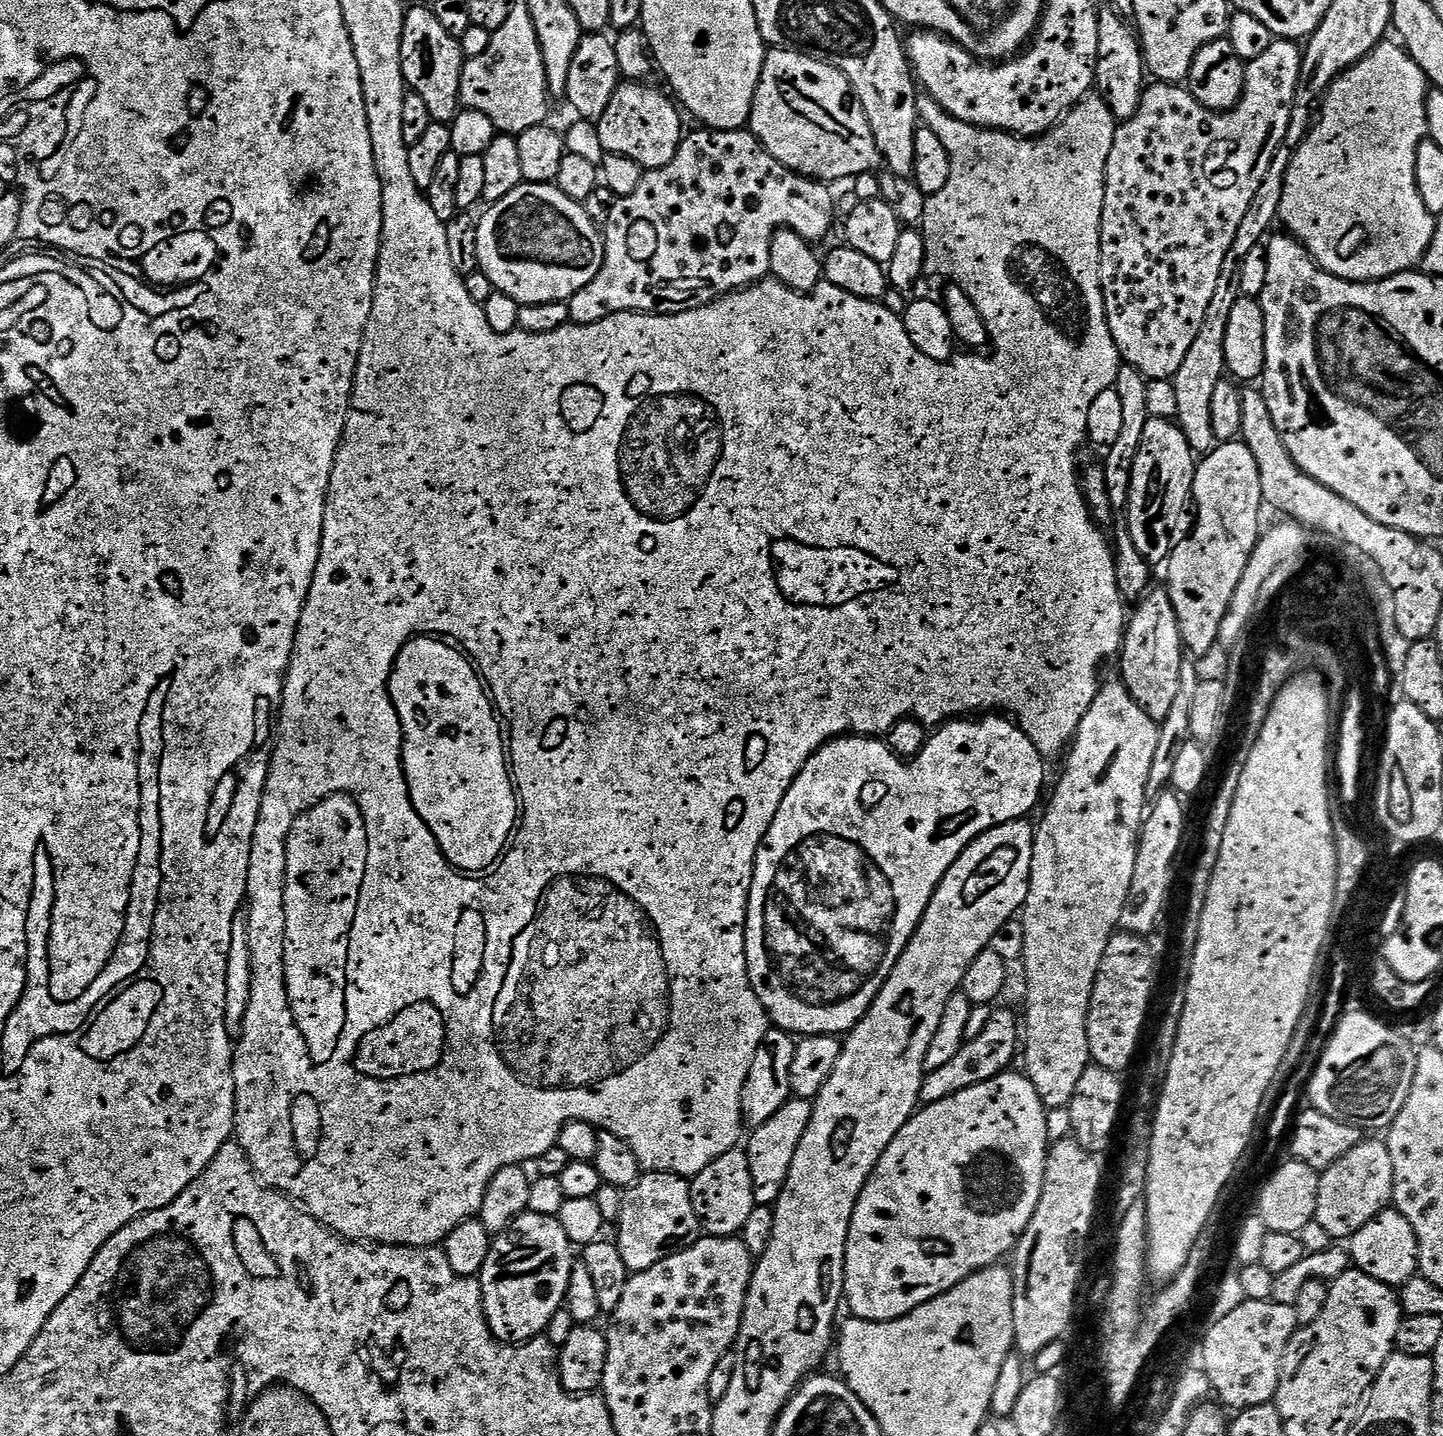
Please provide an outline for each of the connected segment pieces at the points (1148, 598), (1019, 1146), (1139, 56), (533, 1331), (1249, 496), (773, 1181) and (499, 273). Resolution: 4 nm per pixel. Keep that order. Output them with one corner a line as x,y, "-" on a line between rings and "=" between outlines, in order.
1149,591
1138,605
1140,609
1133,616
1131,613
1127,621
1118,661
1124,671
1122,679
1128,693
1141,704
1146,714
1150,714
1152,720
1163,722
1177,697
1180,664
1186,659
1186,652
1182,647
1179,620
1167,591
=
1005,1070
992,1080
970,1086
966,1090
956,1092
945,1100
921,1107
911,1120
898,1130
898,1134
888,1144
888,1149
880,1155
880,1160
872,1170
872,1175
864,1184
864,1189
856,1199
856,1205
850,1218
848,1237
844,1247
844,1270
842,1273
842,1296
848,1300
848,1308
853,1317
858,1320
869,1320
875,1324
884,1324
887,1320
897,1320
910,1314
918,1306
930,1302
941,1292
948,1292
955,1284
980,1272
983,1268
990,1268
1001,1263
1004,1255
1011,1253
1016,1247
1016,1241
1026,1230
1030,1218
1036,1209
1038,1199
1034,1188
1024,1181
1024,1167
1036,1163
1043,1165
1046,1159
1045,1149
1040,1149
1040,1131
1044,1128
1044,1112
1046,1105
1036,1093
1036,1088
1027,1075
1020,1076
1013,1070
=
1101,7
1096,17
1098,18
1098,58
1094,84
1099,95
1108,103
1108,109
1112,111
1113,116
1117,121
1123,122
1136,113
1140,93
1146,87
1144,53
1140,51
1140,41
1133,25
1115,8
=
526,1211
515,1220
505,1232
499,1233
491,1241
486,1262
480,1275
480,1302
484,1306
484,1318
489,1331
502,1344
515,1346
527,1344
537,1336
547,1333
550,1318
559,1308
565,1307
568,1287
572,1277
574,1246
566,1232
562,1230
559,1219
554,1216
542,1216
=
1224,442
1213,448
1197,463
1190,500
1194,508
1196,504
1196,525
1181,544
1179,541
1173,547
1166,561
1166,580
1196,580
1196,584
1208,584
1208,580
1212,580
1212,584
1220,584
1220,580
1232,580
1232,576
1242,578
1245,563
1262,535
1260,508
1264,504
1264,495
1254,454
1250,454
1242,442
=
790,1098
765,1124
755,1125
752,1137
748,1140
746,1151
750,1162
750,1178
754,1188
757,1205
772,1206
784,1189
786,1178
790,1174
790,1162
794,1162
794,1154
798,1150
798,1142
802,1142
802,1134
806,1134
808,1123
812,1117
813,1101
=
522,182
514,190
510,190
510,194
506,194
506,198
502,198
497,204
491,205
487,209
488,213
478,220
478,258
480,259
479,271
486,274
486,278
490,278
493,289
502,294
509,295
510,298
522,304
541,304
542,302
565,302
572,299
574,294
578,294
578,290
582,290
582,286
586,286
598,274
598,270
604,261
604,237
601,229
596,228
594,221
588,217
588,212
583,203
578,200
566,198
566,194
562,194
562,190
556,187
555,183
550,184
529,184

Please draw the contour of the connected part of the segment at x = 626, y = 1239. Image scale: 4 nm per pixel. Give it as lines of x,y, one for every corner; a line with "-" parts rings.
645,1171
636,1185
623,1193
624,1201
620,1204
620,1225
616,1228
614,1243
622,1254
622,1262
626,1262
629,1273
650,1270
658,1262
665,1260
681,1248
701,1239
702,1225
692,1202
692,1185
683,1176
676,1176
673,1172

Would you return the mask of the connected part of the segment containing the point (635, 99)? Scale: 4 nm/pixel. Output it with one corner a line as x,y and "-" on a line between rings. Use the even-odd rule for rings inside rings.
644,82
621,83
614,98
610,98
610,106
606,106
606,114
602,114
602,118
595,125
605,153
630,158
638,162
644,170
669,164
682,139
681,109
667,91
659,92
656,88
647,88
648,86

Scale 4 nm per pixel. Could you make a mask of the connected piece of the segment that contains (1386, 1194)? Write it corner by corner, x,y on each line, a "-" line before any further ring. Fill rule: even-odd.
1361,1139
1354,1150
1338,1158
1319,1173
1320,1185
1314,1219
1334,1238
1351,1238
1366,1222
1392,1204
1394,1166
1390,1166
1390,1150
1383,1139

